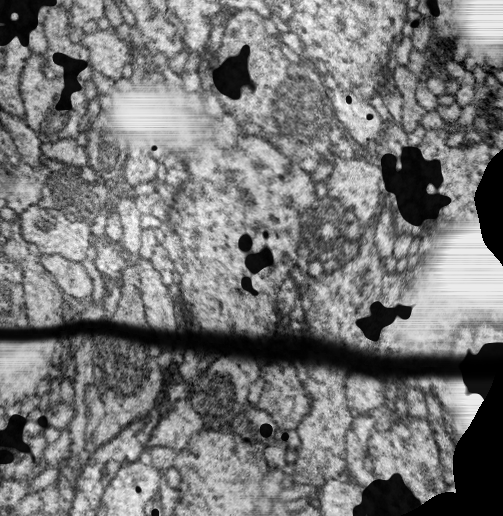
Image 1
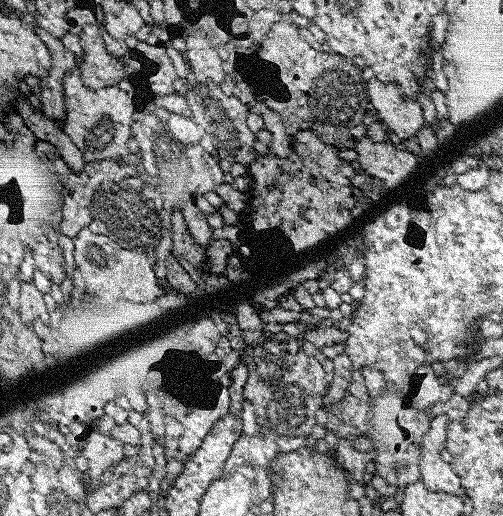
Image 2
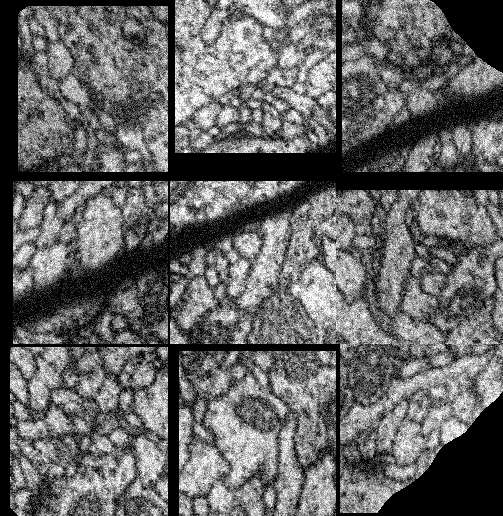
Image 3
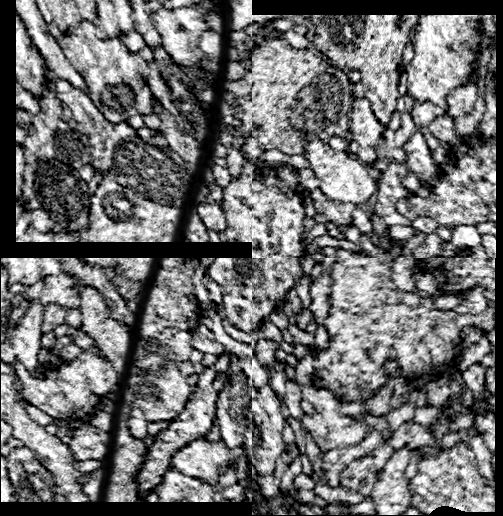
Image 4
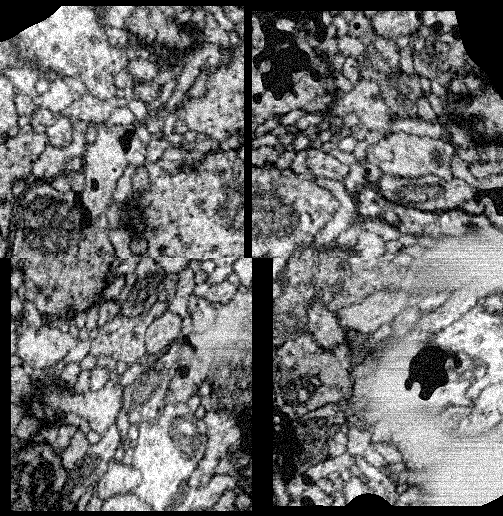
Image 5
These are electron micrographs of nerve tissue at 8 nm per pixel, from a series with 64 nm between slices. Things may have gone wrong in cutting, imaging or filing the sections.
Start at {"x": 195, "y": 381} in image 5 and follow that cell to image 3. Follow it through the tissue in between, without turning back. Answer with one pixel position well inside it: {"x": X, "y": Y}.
{"x": 276, "y": 230}

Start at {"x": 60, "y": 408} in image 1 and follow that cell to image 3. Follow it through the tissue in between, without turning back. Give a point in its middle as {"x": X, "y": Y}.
{"x": 461, "y": 137}

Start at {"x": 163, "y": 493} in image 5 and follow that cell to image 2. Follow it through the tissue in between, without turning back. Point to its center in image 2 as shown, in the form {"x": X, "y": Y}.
{"x": 99, "y": 121}

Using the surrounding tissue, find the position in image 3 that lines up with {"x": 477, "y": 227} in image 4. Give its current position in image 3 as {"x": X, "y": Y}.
{"x": 58, "y": 91}

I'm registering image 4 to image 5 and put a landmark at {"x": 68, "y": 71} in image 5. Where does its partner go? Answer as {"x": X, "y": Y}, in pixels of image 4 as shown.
{"x": 445, "y": 181}

